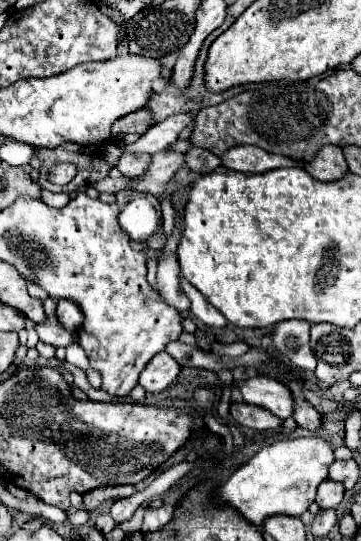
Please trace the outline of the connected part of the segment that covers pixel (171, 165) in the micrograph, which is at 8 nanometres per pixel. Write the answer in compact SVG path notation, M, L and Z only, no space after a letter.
M157 152L151 156L151 164L143 176L127 184L129 190L139 190L147 194L155 194L155 198L161 202L163 208L163 232L166 241L173 232L173 208L171 208L171 194L165 190L165 184L173 178L173 174L183 164L181 152Z

